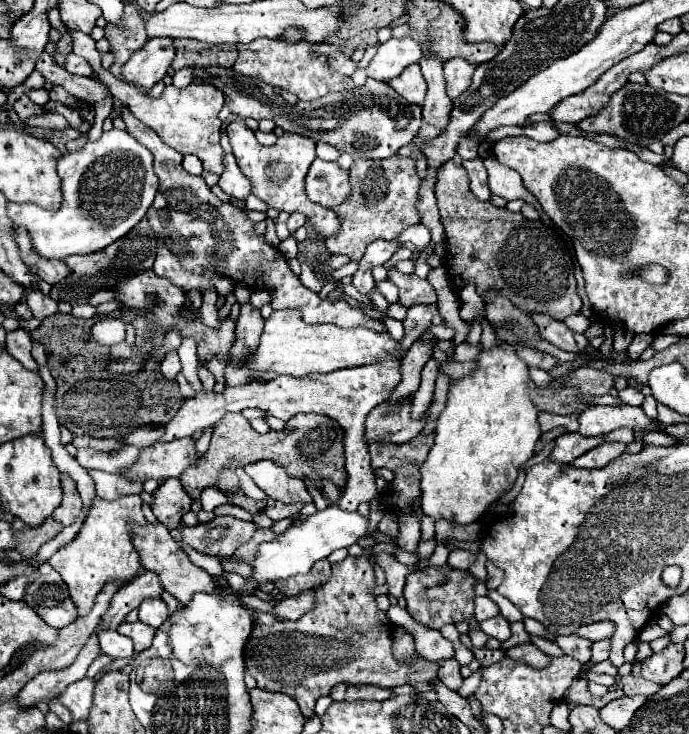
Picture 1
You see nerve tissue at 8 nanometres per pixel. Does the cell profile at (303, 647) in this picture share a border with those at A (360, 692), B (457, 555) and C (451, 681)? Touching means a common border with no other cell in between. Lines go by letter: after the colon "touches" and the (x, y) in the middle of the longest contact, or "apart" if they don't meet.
A: touches (370, 685)
B: apart
C: touches (436, 671)

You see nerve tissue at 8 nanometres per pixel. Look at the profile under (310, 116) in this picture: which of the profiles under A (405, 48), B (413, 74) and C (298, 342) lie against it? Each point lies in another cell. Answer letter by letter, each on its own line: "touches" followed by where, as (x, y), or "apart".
A: touches (377, 80)
B: touches (402, 95)
C: apart

